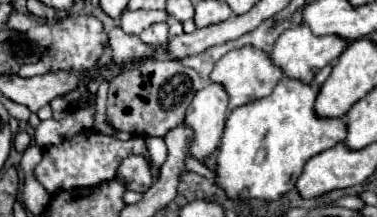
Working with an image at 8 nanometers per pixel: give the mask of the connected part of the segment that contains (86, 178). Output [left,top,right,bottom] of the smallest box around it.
[34,130,150,194]

